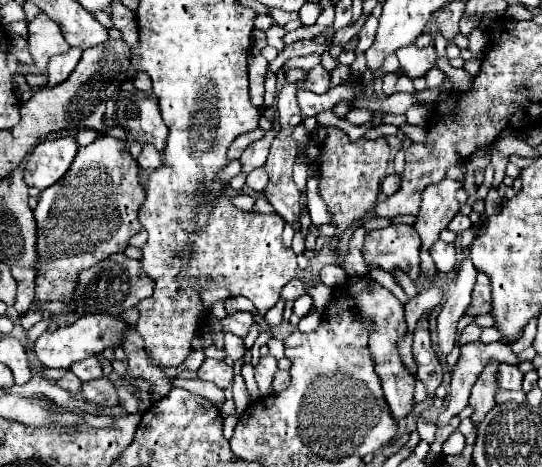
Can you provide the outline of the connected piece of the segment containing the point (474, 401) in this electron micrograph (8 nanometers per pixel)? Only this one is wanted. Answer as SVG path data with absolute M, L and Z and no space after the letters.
M491 361L481 377L477 379L477 383L473 385L473 391L471 391L471 397L469 397L469 405L475 407L475 413L471 415L473 423L477 425L477 421L481 417L485 417L485 413L489 409L493 409L495 405L495 381L497 381L497 369L499 369L499 363L497 361Z

